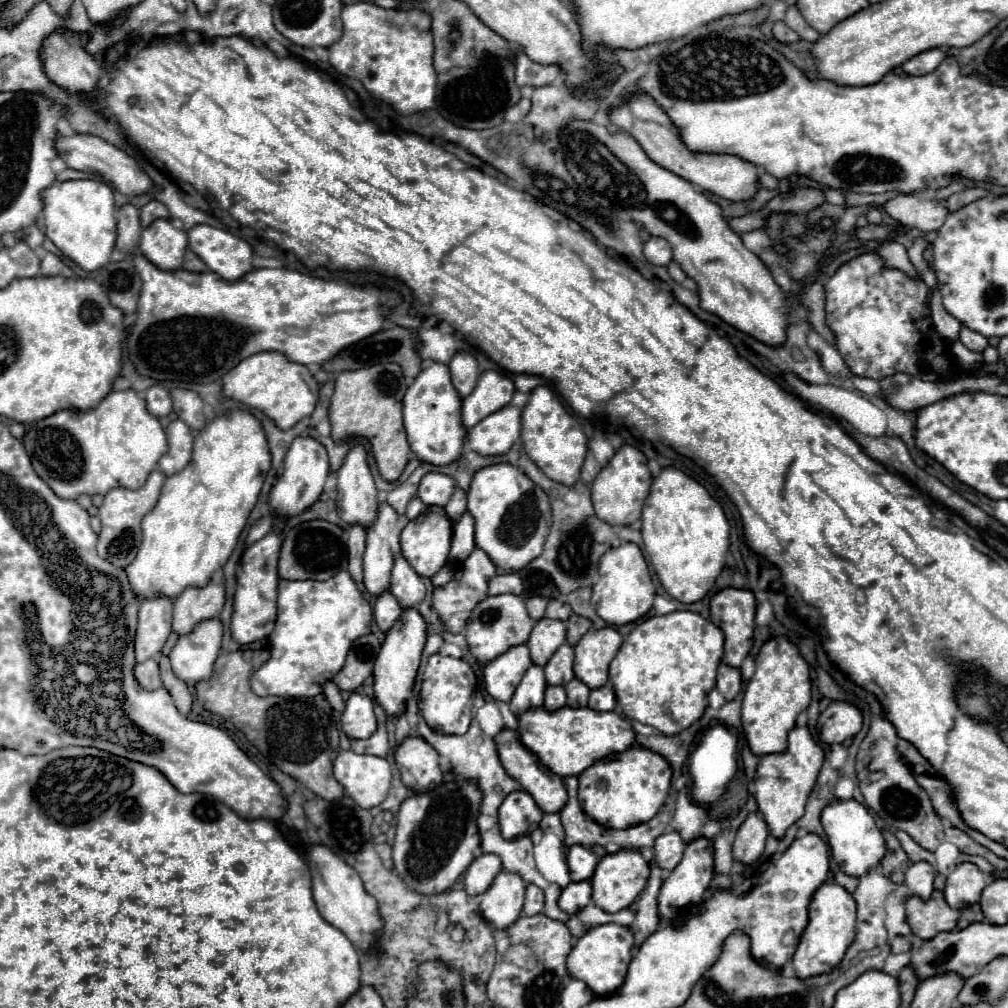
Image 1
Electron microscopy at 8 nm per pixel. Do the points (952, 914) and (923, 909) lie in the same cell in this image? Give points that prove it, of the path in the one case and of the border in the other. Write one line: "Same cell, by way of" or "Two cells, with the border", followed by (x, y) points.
Same cell, by way of (938, 910)

